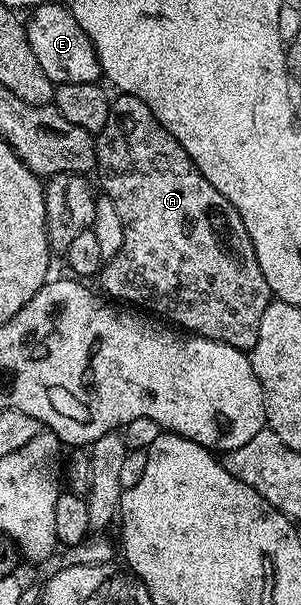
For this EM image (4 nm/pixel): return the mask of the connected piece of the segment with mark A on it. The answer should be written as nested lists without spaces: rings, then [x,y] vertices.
[[[126,93],[114,96],[107,123],[95,140],[96,176],[101,176],[104,196],[113,201],[123,223],[123,245],[114,257],[106,260],[99,274],[99,282],[110,293],[108,296],[140,307],[190,334],[252,351],[255,339],[259,339],[259,319],[267,311],[271,294],[239,211],[211,187],[175,135],[162,127],[147,103],[138,97]]]

